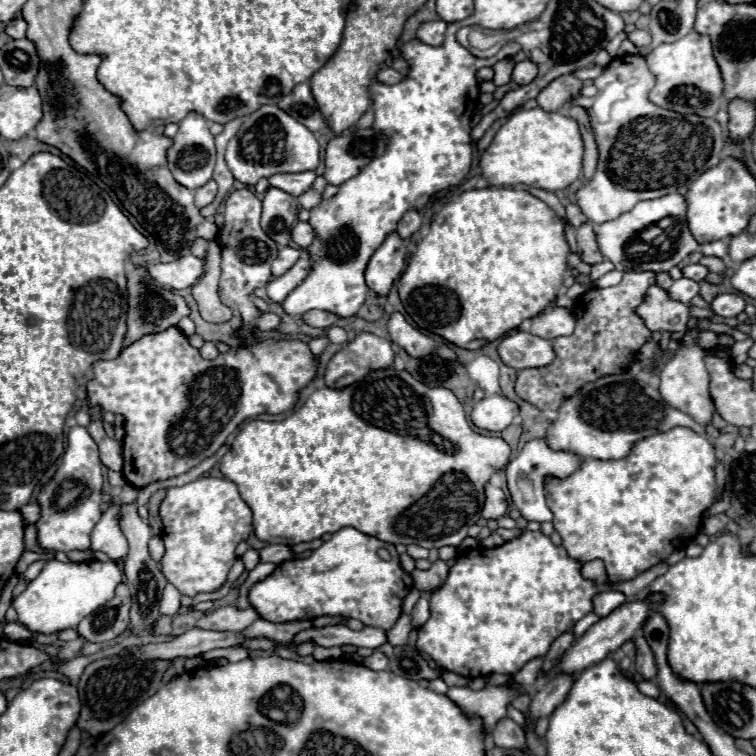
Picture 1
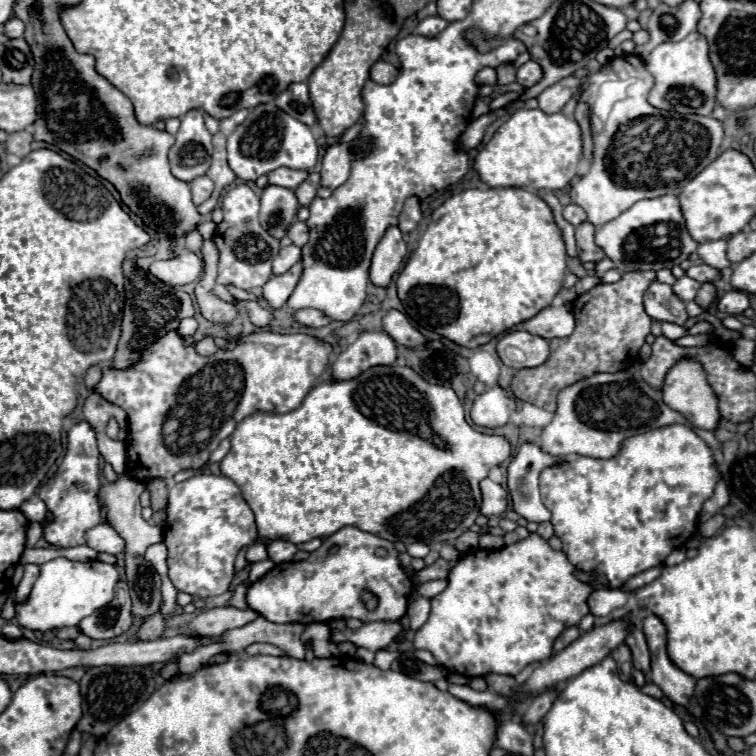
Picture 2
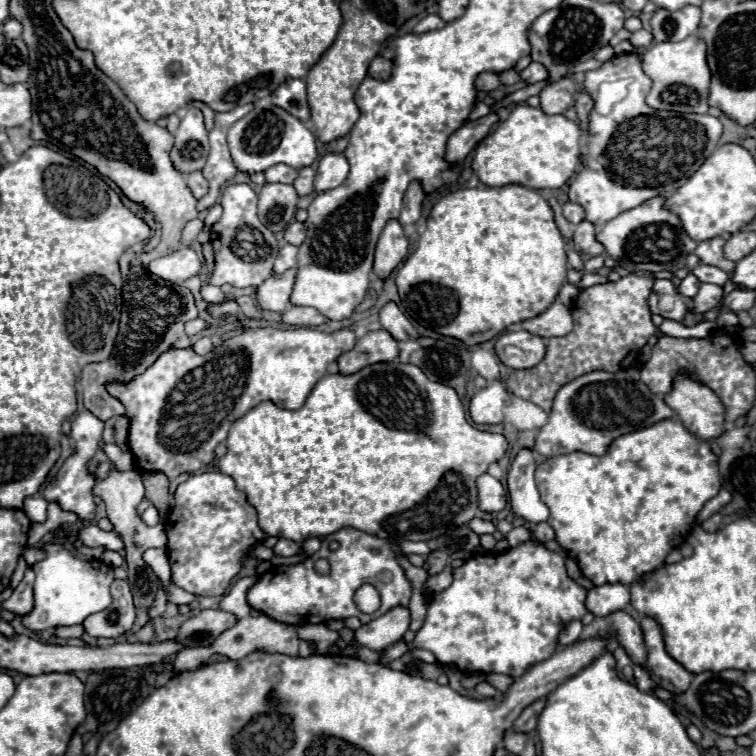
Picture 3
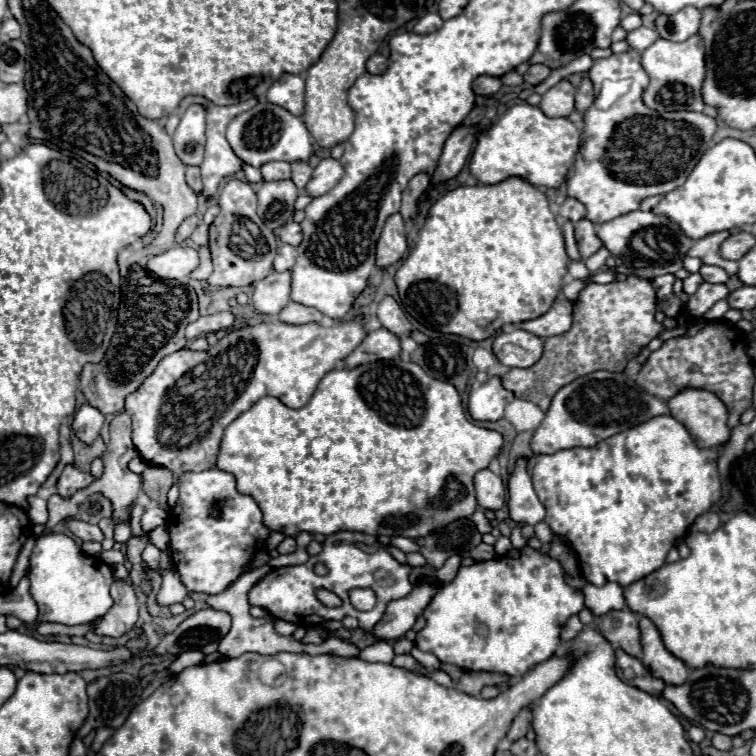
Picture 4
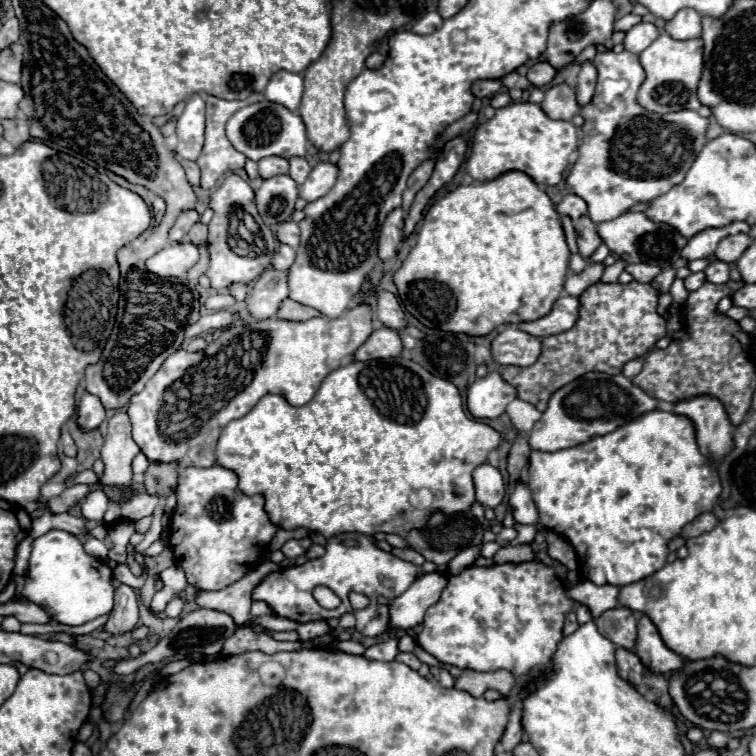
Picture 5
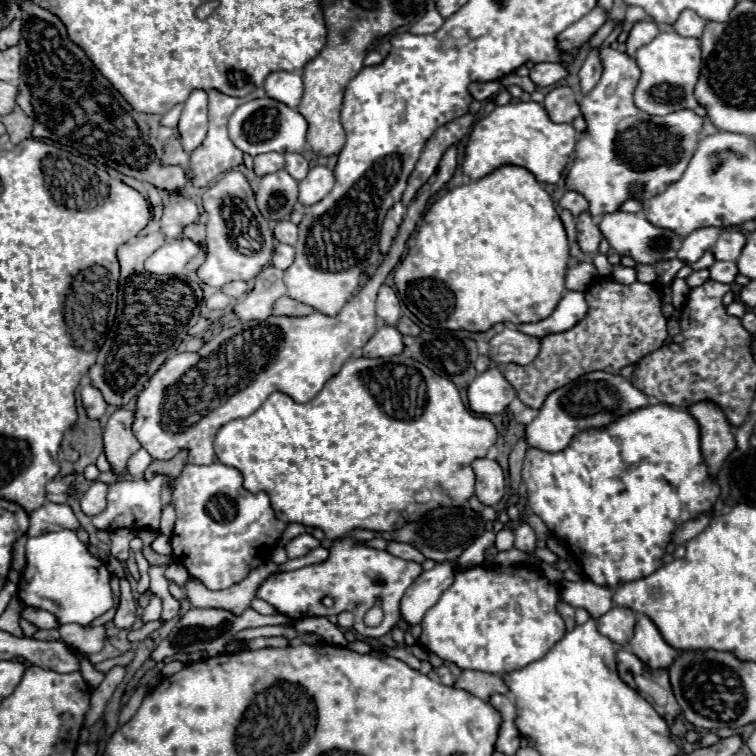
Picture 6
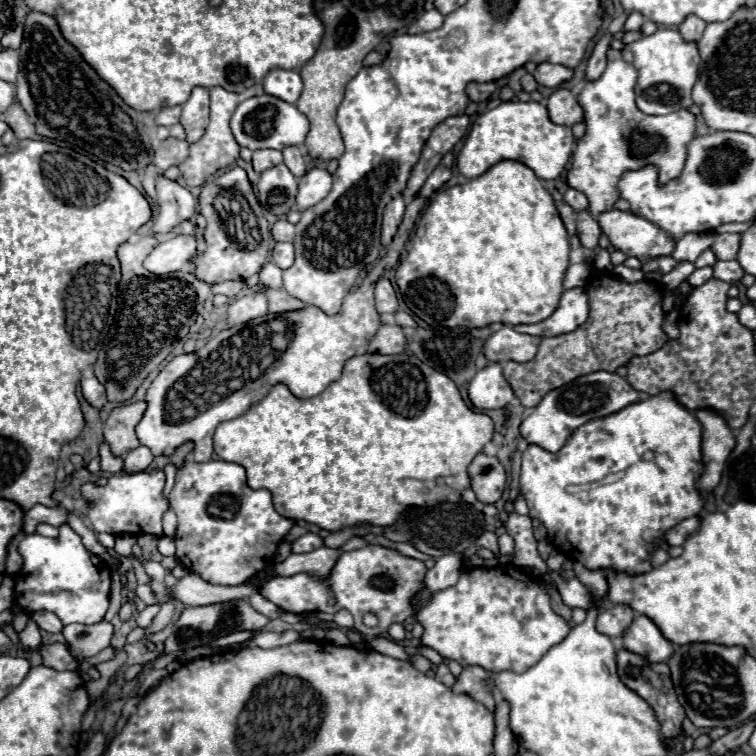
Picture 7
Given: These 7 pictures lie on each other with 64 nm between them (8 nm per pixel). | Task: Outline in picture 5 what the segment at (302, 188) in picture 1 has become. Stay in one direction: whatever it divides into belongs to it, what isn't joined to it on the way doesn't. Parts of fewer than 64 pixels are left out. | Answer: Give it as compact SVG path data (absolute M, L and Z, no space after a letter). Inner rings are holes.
M268 156L268 158L258 162L258 172L260 172L262 178L272 178L272 176L288 174L288 160L276 158L276 156Z

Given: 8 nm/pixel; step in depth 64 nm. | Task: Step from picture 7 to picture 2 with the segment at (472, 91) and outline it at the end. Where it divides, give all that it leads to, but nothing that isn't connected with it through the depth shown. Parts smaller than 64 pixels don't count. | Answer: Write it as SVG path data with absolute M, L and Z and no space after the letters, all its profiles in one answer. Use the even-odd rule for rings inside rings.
M482 68L476 74L476 84L478 86L482 86L482 84L496 84L496 70L494 68Z

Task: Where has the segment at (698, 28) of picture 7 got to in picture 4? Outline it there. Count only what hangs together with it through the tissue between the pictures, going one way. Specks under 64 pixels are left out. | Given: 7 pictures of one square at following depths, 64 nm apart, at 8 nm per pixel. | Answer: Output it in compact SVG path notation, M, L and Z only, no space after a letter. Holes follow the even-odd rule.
M682 8L676 14L658 14L656 18L656 32L660 38L682 42L694 34L698 34L700 28L700 10L698 8Z

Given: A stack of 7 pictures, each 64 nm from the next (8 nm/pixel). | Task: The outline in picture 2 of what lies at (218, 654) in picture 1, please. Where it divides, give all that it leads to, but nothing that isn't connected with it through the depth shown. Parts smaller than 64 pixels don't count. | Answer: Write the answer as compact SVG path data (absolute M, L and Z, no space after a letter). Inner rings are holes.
M250 644L244 650L244 656L254 656L254 654L270 654L270 656L288 656L284 650L276 648L274 644Z

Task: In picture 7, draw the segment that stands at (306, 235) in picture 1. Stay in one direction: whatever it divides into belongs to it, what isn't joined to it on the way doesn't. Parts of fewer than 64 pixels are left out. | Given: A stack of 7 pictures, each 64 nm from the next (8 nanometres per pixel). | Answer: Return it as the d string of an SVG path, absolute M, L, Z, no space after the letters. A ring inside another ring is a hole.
M278 220L272 226L272 236L276 242L294 242L296 236L296 226L290 224L288 220Z

